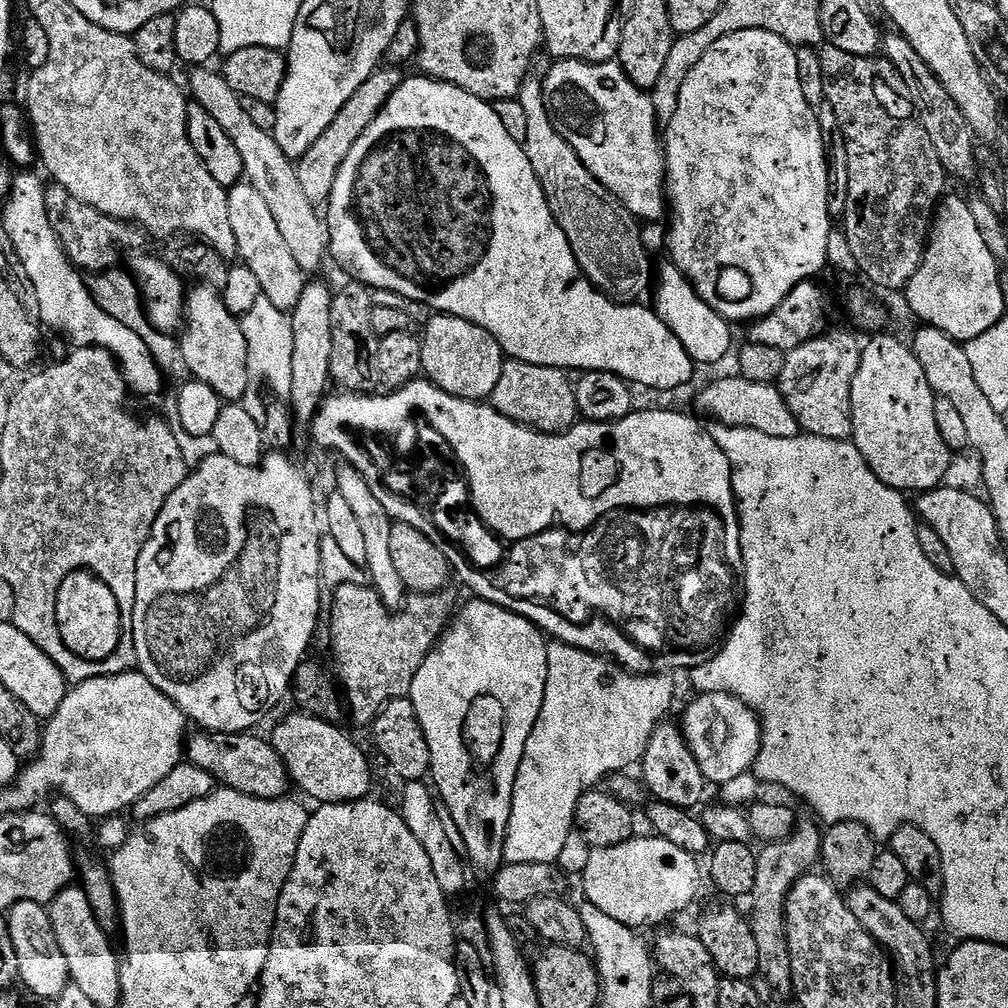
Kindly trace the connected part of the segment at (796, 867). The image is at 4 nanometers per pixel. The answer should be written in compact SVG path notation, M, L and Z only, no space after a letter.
M801 819L796 829L782 842L765 844L756 852L758 874L754 874L754 890L750 897L750 923L758 941L758 973L773 988L777 997L793 995L792 955L788 941L788 927L784 907L790 890L803 876L809 875L820 860L822 828L815 819Z

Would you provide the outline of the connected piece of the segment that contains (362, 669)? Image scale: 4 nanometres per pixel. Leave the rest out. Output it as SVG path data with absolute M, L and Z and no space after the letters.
M368 584L342 585L331 593L332 656L336 659L337 666L340 667L340 680L344 683L345 690L348 691L348 708L352 711L354 723L371 725L384 705L392 700L403 700L411 693L414 674L418 674L422 662L426 662L432 649L443 637L444 629L453 619L457 604L450 593L451 591L441 590L431 594L409 595L406 607L401 612L385 606L375 588Z

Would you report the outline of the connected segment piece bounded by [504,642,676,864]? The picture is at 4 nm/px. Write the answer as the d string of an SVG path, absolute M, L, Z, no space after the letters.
M552 642L548 645L548 669L546 670L546 694L542 698L542 710L538 714L538 722L534 722L534 730L530 730L530 738L526 742L526 750L522 754L522 762L518 766L518 778L514 782L514 794L512 795L510 826L508 827L508 837L504 843L504 859L507 863L517 862L542 862L543 864L553 864L559 861L562 847L566 844L575 827L577 804L580 796L574 794L572 790L584 792L597 787L599 780L607 781L613 773L623 773L631 769L631 764L639 765L644 759L644 751L654 734L654 730L659 724L665 723L668 711L672 708L672 703L676 700L676 684L668 674L641 674L630 672L622 664L615 660L594 652L588 652L585 648L575 648L569 644Z

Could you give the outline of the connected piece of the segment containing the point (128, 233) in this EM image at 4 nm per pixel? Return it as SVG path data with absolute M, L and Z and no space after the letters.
M49 183L44 193L46 214L50 214L50 226L54 226L54 234L58 234L69 262L85 273L95 274L117 267L116 259L120 256L120 248L132 248L139 242L141 233L137 225L127 220L115 220L78 202L78 198L74 198L74 194L70 194L70 190L66 190L62 185Z

